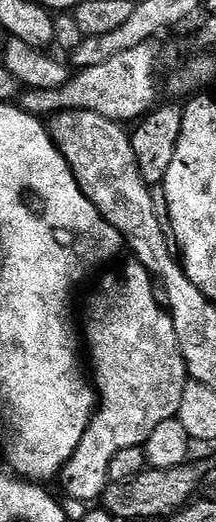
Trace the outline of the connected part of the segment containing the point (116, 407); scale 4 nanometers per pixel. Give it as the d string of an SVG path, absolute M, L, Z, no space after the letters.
M129 259L118 277L109 277L102 283L101 290L94 295L93 302L89 305L89 326L83 329L83 337L84 340L85 337L89 340L87 357L88 360L89 357L93 360L91 381L99 404L93 418L89 420L87 431L83 431L83 439L79 439L79 447L75 447L75 455L71 455L69 462L60 471L59 482L65 488L66 498L86 503L100 499L109 486L111 459L115 459L119 451L127 451L127 447L144 446L151 431L155 431L159 423L174 420L179 411L179 403L183 403L183 391L191 378L179 351L173 317L159 300L158 290L157 293L153 290L153 284L153 274L136 259Z

